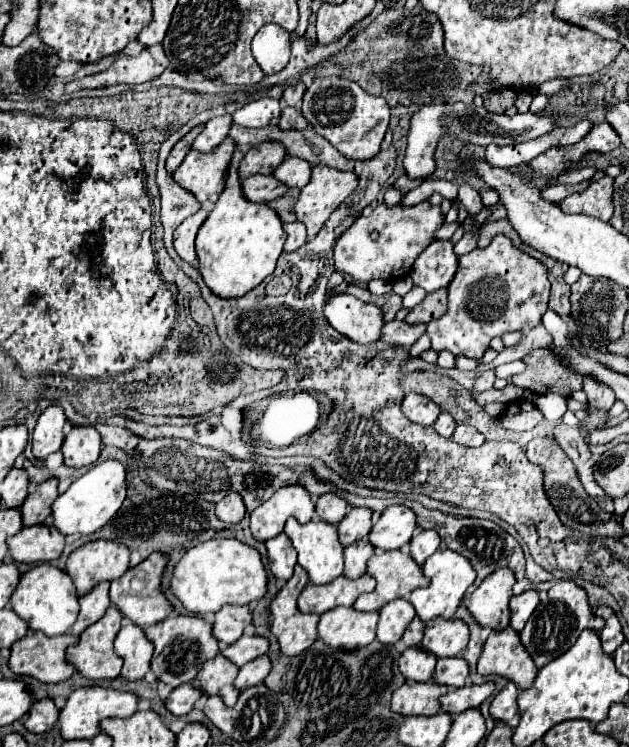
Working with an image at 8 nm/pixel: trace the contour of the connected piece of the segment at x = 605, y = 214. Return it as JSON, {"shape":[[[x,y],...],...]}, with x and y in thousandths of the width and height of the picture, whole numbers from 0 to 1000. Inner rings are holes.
{"shape":[[[959,236],[949,244],[943,244],[930,257],[911,260],[892,270],[895,281],[905,281],[905,286],[933,286],[955,292],[968,297],[975,289],[975,238]]]}

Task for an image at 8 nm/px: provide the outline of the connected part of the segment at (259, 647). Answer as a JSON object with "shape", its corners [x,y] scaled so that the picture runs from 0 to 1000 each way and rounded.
{"shape":[[[386,849],[377,859],[364,862],[358,870],[351,870],[351,878],[364,881],[364,886],[370,886],[374,892],[386,892],[399,884],[405,884],[409,878],[424,876],[428,870],[428,859],[418,851],[405,851],[405,849]]]}

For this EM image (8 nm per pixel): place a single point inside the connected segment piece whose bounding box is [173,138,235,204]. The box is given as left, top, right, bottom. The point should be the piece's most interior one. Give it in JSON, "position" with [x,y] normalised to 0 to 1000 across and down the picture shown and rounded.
{"position":[321,233]}

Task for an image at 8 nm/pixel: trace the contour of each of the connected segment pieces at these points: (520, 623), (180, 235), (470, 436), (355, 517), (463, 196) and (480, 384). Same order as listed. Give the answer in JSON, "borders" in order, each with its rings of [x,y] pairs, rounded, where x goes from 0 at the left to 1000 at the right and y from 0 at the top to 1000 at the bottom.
{"borders":[[[[838,790],[825,798],[816,798],[809,806],[809,817],[812,817],[812,841],[819,846],[828,846],[835,833],[841,830],[841,825],[847,822],[847,817],[857,809],[857,793],[854,790]]],[[[320,278],[316,284],[310,284],[307,289],[300,289],[297,295],[291,295],[281,303],[281,308],[275,313],[275,332],[278,332],[278,337],[285,340],[288,348],[310,353],[310,348],[313,348],[313,343],[310,343],[310,316],[313,316],[313,308],[320,305],[320,300],[326,297],[329,289],[332,289],[332,284],[326,278]]],[[[727,570],[727,576],[720,578],[717,589],[723,594],[733,594],[733,597],[746,597],[746,600],[758,600],[771,592],[768,581],[758,581],[758,576],[752,576],[752,570]]],[[[561,680],[542,701],[536,701],[539,726],[545,731],[555,731],[568,723],[577,723],[590,712],[590,683],[587,680]]],[[[733,246],[733,252],[730,252],[730,268],[733,268],[733,273],[742,278],[746,286],[758,286],[758,284],[765,284],[765,278],[768,278],[765,262],[762,262],[746,246]]],[[[771,495],[771,498],[755,509],[749,525],[771,525],[771,522],[781,522],[781,519],[784,519],[784,511],[787,511],[784,495]]]]}

